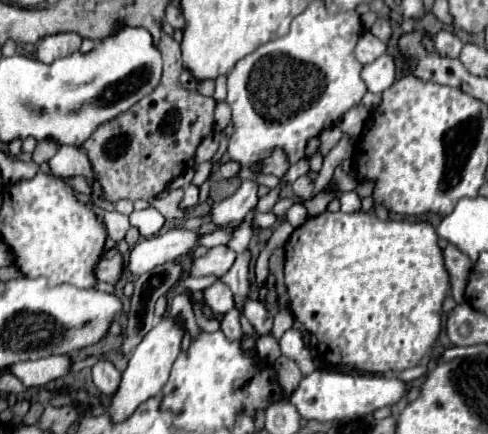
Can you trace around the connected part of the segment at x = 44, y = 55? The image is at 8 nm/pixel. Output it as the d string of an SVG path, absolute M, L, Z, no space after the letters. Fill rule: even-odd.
M62 32L62 34L52 34L52 36L46 36L38 42L38 50L36 50L36 58L40 62L54 62L56 58L62 58L62 56L68 56L72 52L76 52L82 44L82 38L74 32Z

